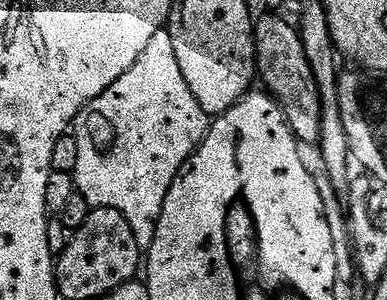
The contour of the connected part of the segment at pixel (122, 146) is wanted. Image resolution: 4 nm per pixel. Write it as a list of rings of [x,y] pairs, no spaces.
[[[167,29],[155,33],[147,49],[139,53],[139,61],[135,61],[135,65],[131,65],[131,69],[127,69],[115,85],[95,97],[95,101],[87,104],[77,116],[75,134],[79,145],[79,165],[72,174],[76,190],[89,202],[90,208],[119,209],[119,213],[127,217],[127,225],[131,225],[131,233],[135,233],[139,249],[143,253],[148,252],[151,241],[155,241],[163,201],[167,201],[171,185],[201,146],[210,122],[210,116],[203,113],[199,101],[195,101],[195,93],[191,93],[187,86],[183,69],[179,69],[171,33]]]

